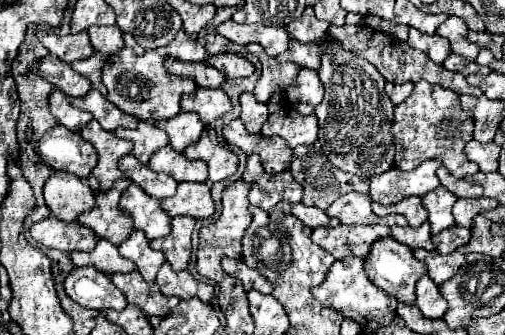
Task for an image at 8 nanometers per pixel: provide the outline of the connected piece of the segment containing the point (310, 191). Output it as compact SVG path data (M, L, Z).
M313 144L313 146L299 146L299 148L293 150L291 172L293 172L295 180L305 190L305 196L303 196L301 202L305 206L315 206L315 208L321 208L321 210L327 210L335 202L335 198L339 198L339 196L343 196L347 192L363 192L365 194L367 192L367 182L369 182L369 180L357 178L355 174L347 174L347 172L335 168L317 144Z

